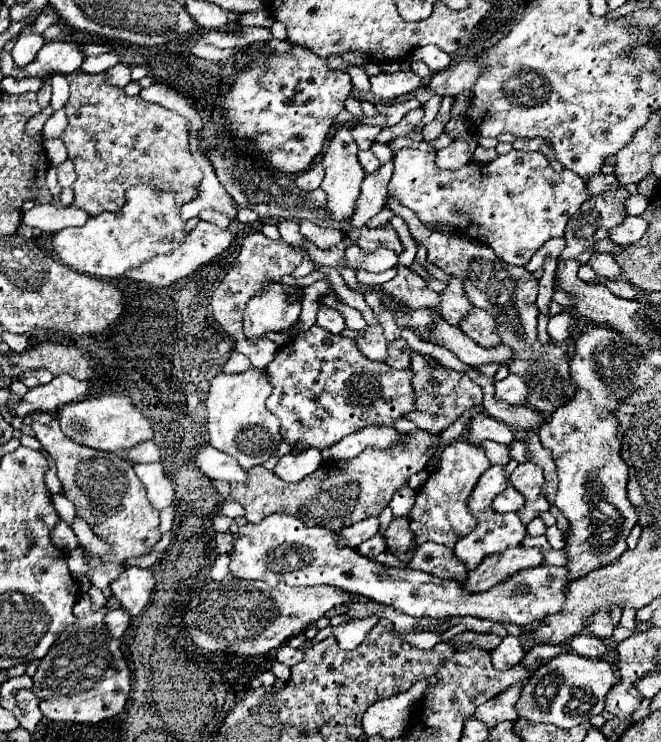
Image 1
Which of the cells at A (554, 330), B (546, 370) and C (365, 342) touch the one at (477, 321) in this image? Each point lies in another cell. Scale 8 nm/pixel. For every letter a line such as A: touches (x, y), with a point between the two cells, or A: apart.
A: apart
B: touches (493, 318)
C: apart

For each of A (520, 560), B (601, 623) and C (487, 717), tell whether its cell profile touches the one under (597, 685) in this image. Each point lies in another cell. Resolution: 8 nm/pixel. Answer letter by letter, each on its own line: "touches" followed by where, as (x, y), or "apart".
A: apart
B: apart
C: touches (517, 699)

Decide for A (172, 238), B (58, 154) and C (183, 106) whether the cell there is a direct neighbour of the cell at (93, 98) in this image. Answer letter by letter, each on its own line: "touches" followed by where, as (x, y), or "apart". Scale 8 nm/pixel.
A: touches (138, 184)
B: touches (65, 147)
C: touches (177, 114)

